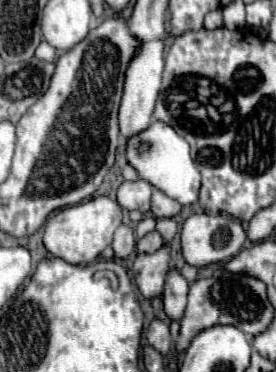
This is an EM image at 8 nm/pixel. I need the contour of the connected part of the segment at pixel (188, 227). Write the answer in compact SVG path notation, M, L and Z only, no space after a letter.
M193 214L185 220L183 232L181 232L181 246L183 246L183 258L187 264L195 268L203 268L209 264L221 264L229 258L233 258L245 244L247 234L239 220L235 220L229 214Z

